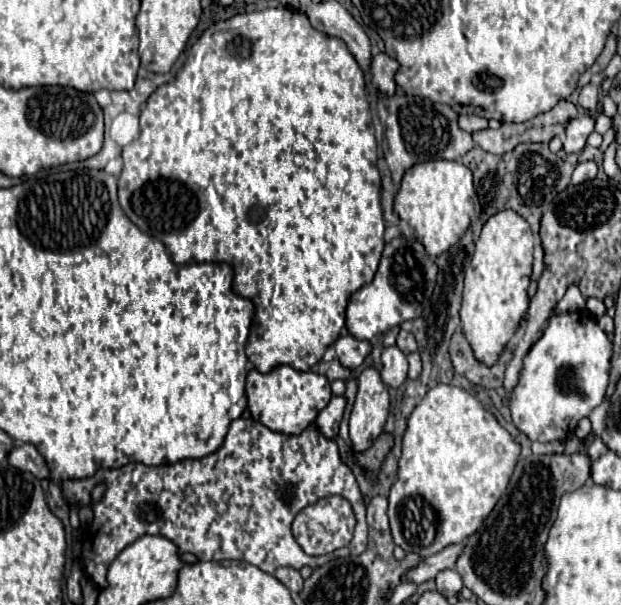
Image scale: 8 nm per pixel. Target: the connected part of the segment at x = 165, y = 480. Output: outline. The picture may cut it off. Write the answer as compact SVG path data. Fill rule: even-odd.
M237 419L237 421L231 423L231 427L229 427L229 431L227 431L227 437L225 437L225 441L223 441L223 445L221 445L221 449L217 449L215 453L211 453L211 455L207 455L207 457L203 457L203 459L185 459L185 461L179 461L179 463L173 463L173 465L161 465L161 467L147 467L147 465L141 465L141 463L129 463L129 465L125 465L125 467L121 467L121 469L101 469L101 471L97 471L97 473L95 473L93 477L89 477L89 479L65 481L65 483L61 485L61 489L63 489L63 495L65 495L67 501L79 501L81 505L89 505L89 507L93 509L93 515L95 515L95 519L93 519L95 537L93 537L93 547L91 547L91 551L85 551L85 555L83 555L83 563L85 563L87 575L93 579L93 583L95 583L99 589L105 589L105 587L107 587L107 579L105 579L107 565L117 557L119 551L123 551L127 545L131 545L135 539L139 539L139 537L143 537L143 535L161 535L161 537L167 537L169 541L173 541L173 543L177 545L179 555L183 555L183 553L193 553L193 555L195 555L197 559L201 559L201 561L239 559L239 561L247 561L247 563L259 567L261 571L265 571L265 573L269 573L269 575L273 575L275 569L277 569L277 567L283 567L283 565L293 567L293 569L301 569L303 565L309 565L311 569L315 569L315 567L319 567L323 561L319 561L317 557L309 557L309 555L303 553L303 549L297 545L297 541L295 541L293 535L291 535L291 523L293 523L295 515L297 515L303 507L307 507L307 505L311 505L311 503L323 499L325 495L341 495L341 497L349 499L349 503L353 505L353 513L355 513L355 517L357 517L357 537L353 537L353 543L349 545L349 553L351 553L351 555L359 555L359 553L363 553L365 547L367 547L365 503L363 503L363 497L361 497L361 493L359 493L355 475L353 475L353 471L343 463L343 459L341 459L341 455L339 455L337 441L335 441L335 439L327 439L327 437L317 429L315 423L311 423L311 425L309 425L303 433L299 433L299 435L283 435L283 433L275 433L275 431L267 429L265 425L261 425L261 423L255 421L255 419ZM99 483L105 483L107 489L105 489L105 493L103 493L103 497L101 497L99 501L93 501L91 491L93 491L93 487L99 485Z

